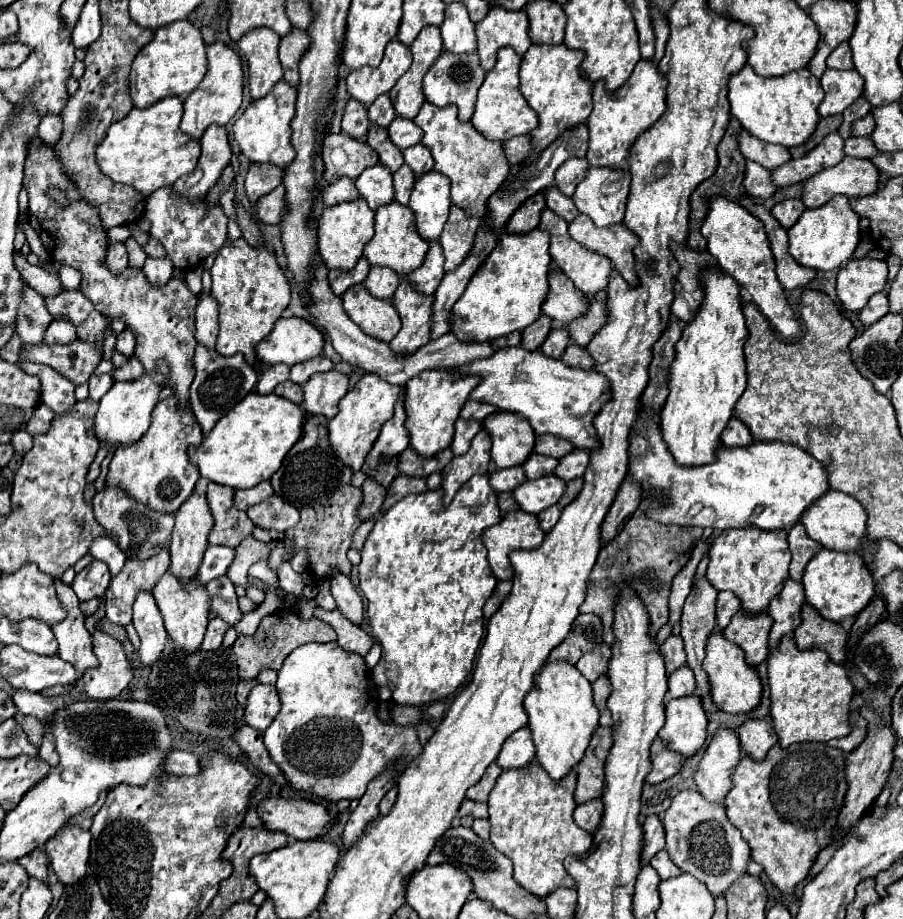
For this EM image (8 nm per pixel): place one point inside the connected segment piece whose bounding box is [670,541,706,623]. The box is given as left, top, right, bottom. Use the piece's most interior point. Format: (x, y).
(682, 582)

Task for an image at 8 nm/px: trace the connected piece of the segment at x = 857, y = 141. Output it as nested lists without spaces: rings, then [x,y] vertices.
[[[848,137],[844,141],[844,153],[850,157],[860,157],[860,159],[872,159],[878,149],[872,143],[870,137]]]

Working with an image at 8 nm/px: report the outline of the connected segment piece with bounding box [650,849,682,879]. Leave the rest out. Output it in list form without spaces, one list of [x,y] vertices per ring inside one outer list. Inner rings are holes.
[[[664,849],[664,851],[660,851],[660,853],[656,853],[656,857],[652,857],[650,865],[658,871],[660,879],[676,877],[676,875],[680,875],[680,873],[682,873],[682,871],[680,871],[680,867],[676,867],[676,865],[672,863],[672,859],[668,857],[668,851],[666,851],[666,849]]]

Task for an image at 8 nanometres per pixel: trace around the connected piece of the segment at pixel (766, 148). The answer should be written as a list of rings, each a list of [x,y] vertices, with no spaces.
[[[740,129],[740,153],[744,153],[746,159],[756,161],[758,165],[766,169],[776,169],[784,165],[790,159],[788,149],[782,145],[768,145],[756,137],[752,137],[746,129]]]

